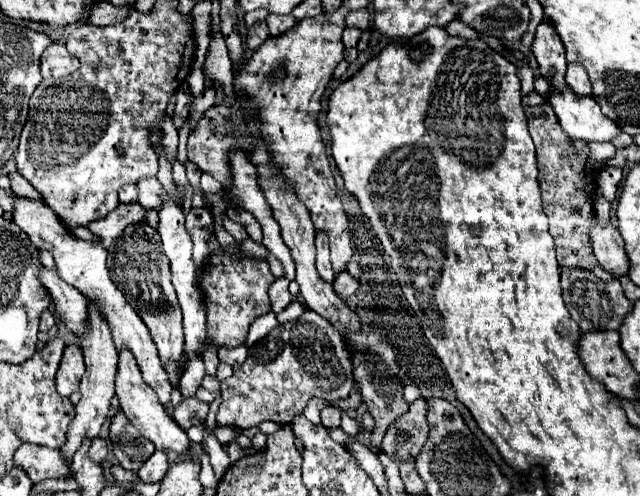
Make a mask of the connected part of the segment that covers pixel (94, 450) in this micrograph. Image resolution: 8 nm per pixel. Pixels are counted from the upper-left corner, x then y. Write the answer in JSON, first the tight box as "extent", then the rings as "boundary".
{"extent":[90,436,108,464],"boundary":[[[98,436],[98,438],[92,442],[92,446],[90,446],[90,458],[92,458],[96,464],[100,464],[106,456],[108,456],[108,444]]]}

